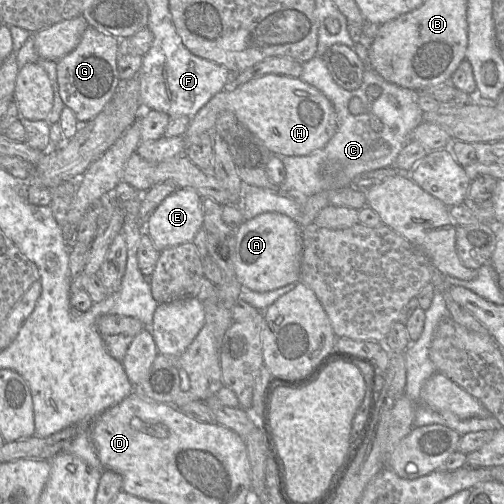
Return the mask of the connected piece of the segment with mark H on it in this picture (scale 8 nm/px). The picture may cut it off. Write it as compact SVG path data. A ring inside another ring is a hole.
M266 74L237 87L216 93L192 118L182 136L186 147L205 132L214 132L218 114L228 110L255 134L275 155L302 156L324 147L336 132L336 113L332 103L314 86L300 77Z

